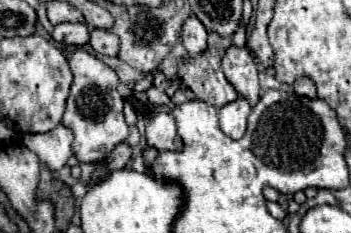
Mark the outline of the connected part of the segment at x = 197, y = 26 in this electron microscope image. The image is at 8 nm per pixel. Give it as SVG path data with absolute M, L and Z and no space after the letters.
M190 16L182 26L182 44L186 46L190 56L204 52L206 48L206 28L200 24L196 16Z

